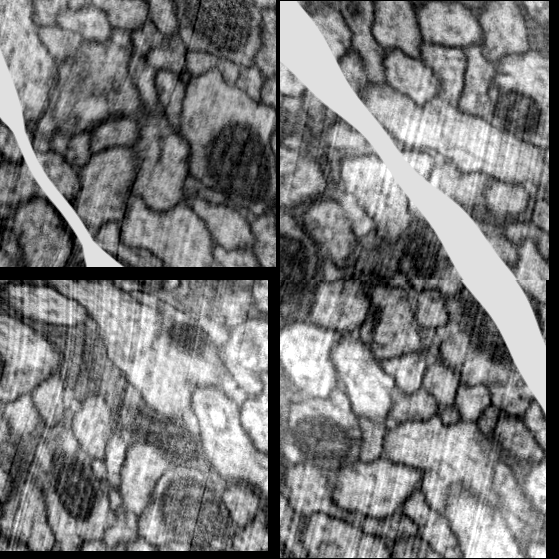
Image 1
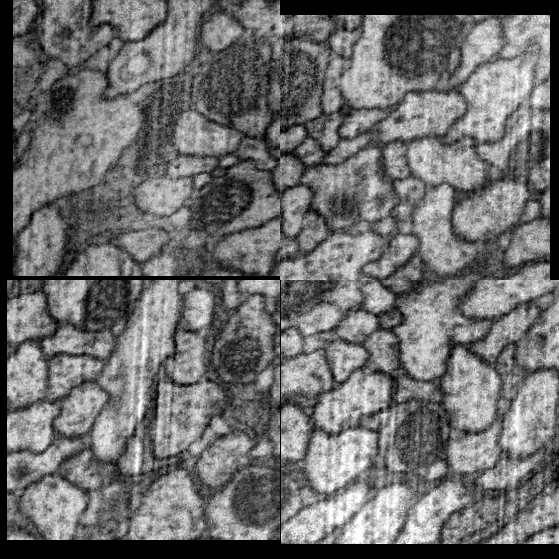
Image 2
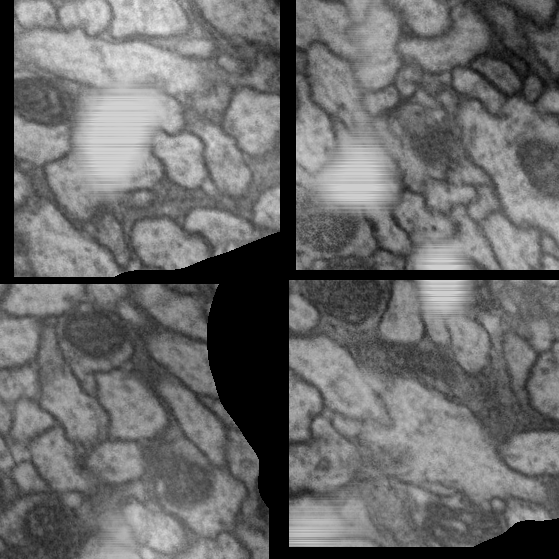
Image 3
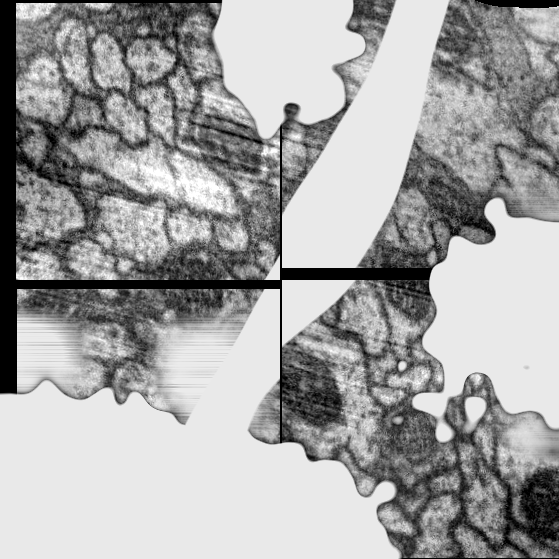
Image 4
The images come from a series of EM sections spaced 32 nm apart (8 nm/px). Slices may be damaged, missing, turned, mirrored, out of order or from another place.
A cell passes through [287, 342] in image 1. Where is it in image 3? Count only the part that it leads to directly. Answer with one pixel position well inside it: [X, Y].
[134, 412]

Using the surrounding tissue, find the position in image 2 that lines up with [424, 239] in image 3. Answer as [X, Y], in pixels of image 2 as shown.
[274, 162]

